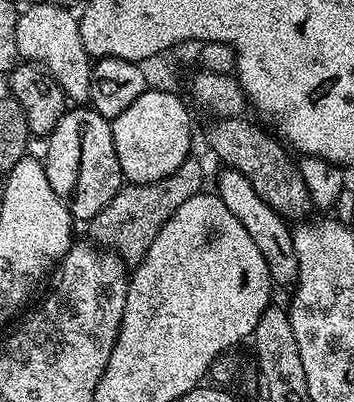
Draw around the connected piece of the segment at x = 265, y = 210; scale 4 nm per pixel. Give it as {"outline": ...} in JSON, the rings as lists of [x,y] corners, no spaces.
{"outline":[[[230,169],[220,170],[219,188],[217,194],[225,209],[245,225],[245,233],[257,241],[257,249],[261,249],[261,257],[265,257],[265,265],[269,265],[269,277],[272,284],[287,283],[294,284],[297,277],[299,262],[297,261],[297,249],[293,249],[292,228],[288,220],[277,214],[261,197],[257,197],[257,189],[249,185],[249,177],[245,173],[239,173]]]}

